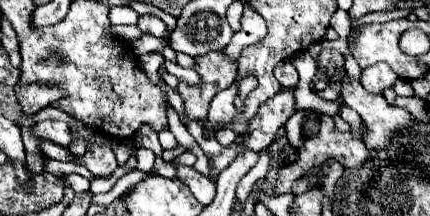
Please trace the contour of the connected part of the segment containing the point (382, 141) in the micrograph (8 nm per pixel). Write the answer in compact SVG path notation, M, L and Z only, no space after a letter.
M349 76L343 79L341 88L342 102L356 110L364 124L362 142L368 148L388 148L392 136L408 124L414 124L414 116L398 106L386 102L382 94L366 91L359 81Z

